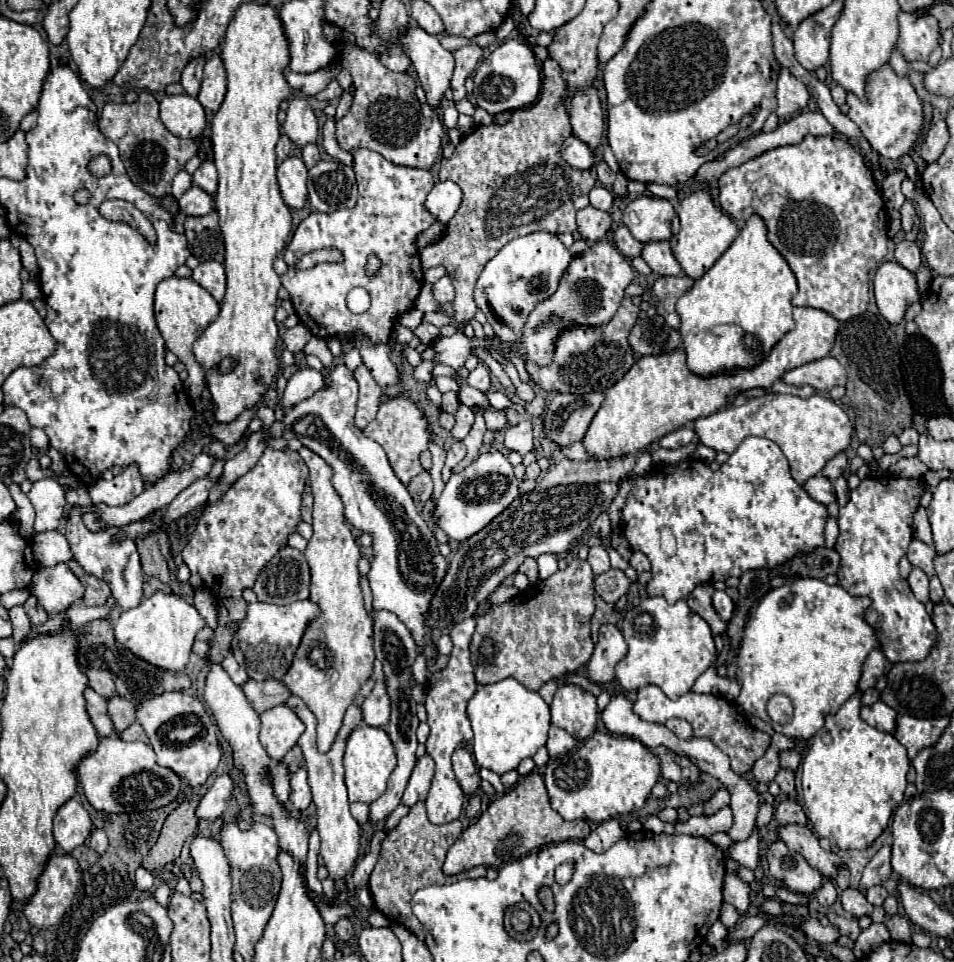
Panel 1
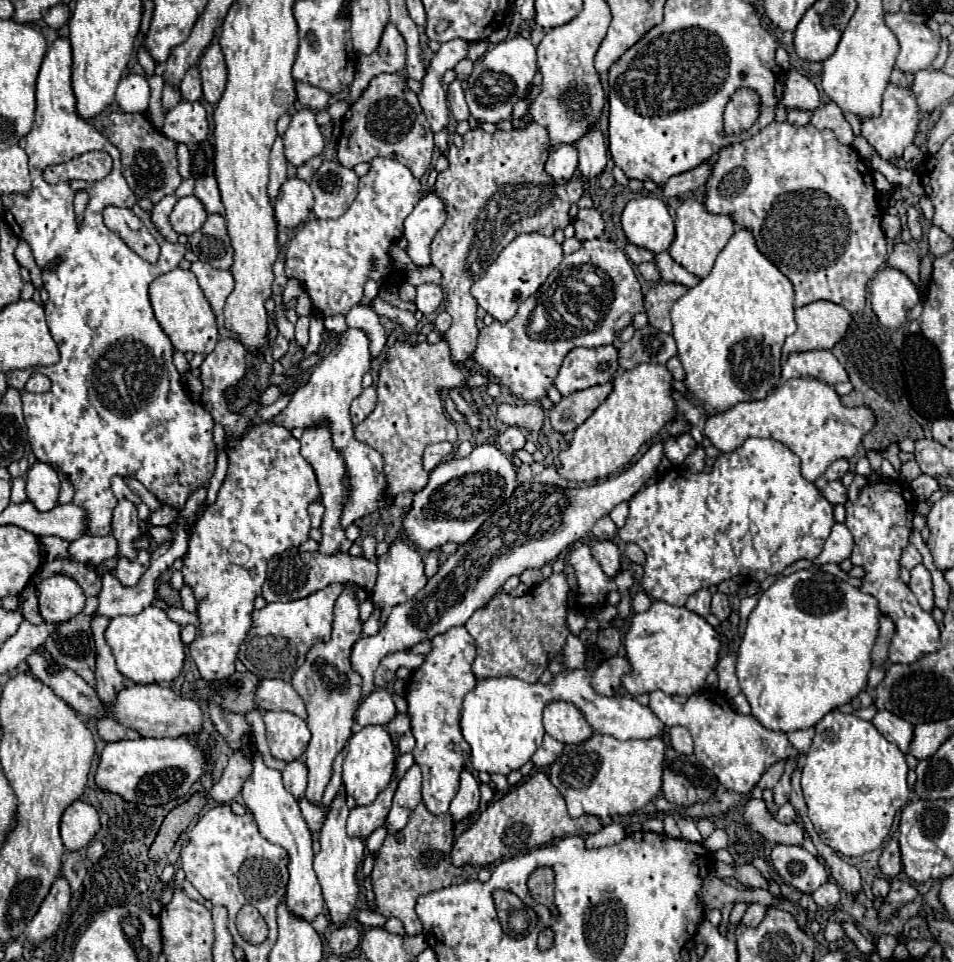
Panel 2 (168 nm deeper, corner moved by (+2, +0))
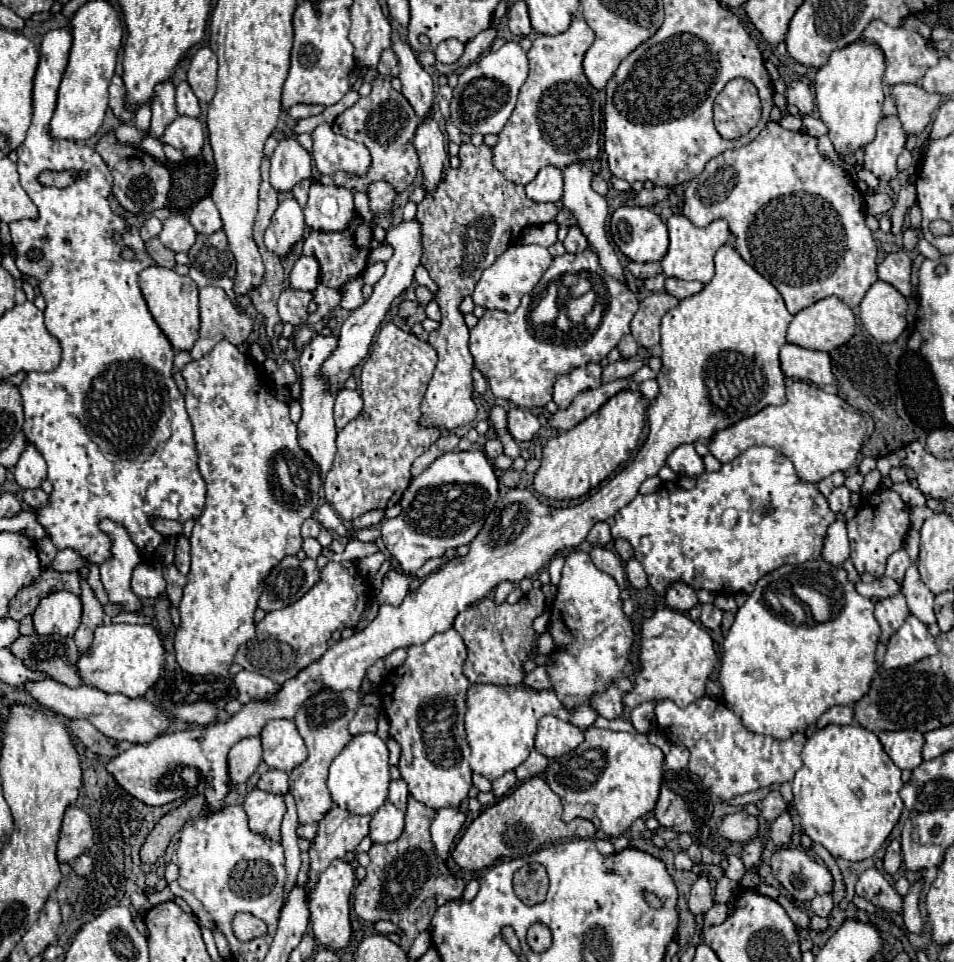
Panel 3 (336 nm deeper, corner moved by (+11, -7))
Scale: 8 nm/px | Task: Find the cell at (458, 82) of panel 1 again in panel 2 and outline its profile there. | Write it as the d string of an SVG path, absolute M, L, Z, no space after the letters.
M453 81L447 89L447 103L449 103L449 109L453 113L453 117L457 121L467 121L469 117L469 107L465 103L465 95L463 95L463 87L461 87L461 81Z

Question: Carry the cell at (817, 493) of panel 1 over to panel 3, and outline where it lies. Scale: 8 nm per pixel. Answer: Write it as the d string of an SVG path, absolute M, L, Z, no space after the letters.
M846 486L834 488L828 496L828 504L830 504L830 510L834 514L844 514L848 510L848 504L850 504L850 490Z

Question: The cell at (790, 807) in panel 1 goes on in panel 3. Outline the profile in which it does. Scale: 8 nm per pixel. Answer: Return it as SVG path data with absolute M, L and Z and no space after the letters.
M788 812L780 814L770 826L770 838L776 846L788 844L790 838L792 838L792 832L794 832L794 824L792 824L792 818L790 818Z

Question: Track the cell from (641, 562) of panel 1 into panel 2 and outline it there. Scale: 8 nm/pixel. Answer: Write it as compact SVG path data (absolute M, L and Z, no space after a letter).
M627 543L625 545L625 555L629 557L629 561L633 561L633 563L645 563L645 553L639 549L639 545L635 545L635 543Z

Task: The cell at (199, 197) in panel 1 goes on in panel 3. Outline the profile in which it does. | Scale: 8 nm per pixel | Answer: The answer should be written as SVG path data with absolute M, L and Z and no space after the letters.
M176 212L164 220L160 242L166 248L170 248L172 252L188 252L194 240L196 240L196 230L182 212Z

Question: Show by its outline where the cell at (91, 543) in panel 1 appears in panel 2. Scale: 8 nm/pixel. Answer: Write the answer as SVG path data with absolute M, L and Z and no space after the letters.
M139 551L139 555L137 555L135 561L129 561L129 559L125 559L125 557L119 557L113 575L115 575L123 585L135 585L135 583L141 579L141 575L147 571L149 563L151 563L149 551Z

